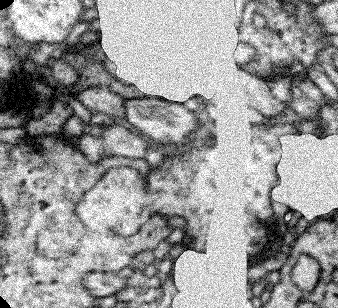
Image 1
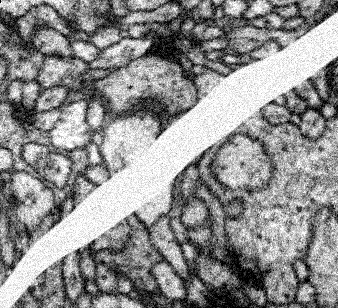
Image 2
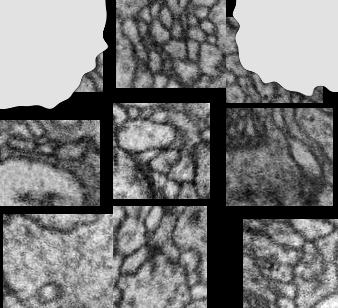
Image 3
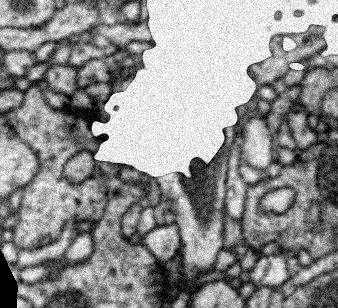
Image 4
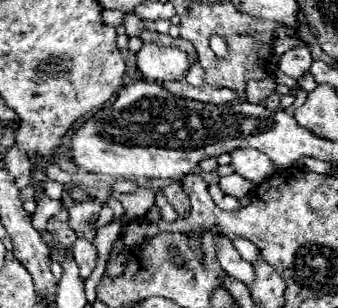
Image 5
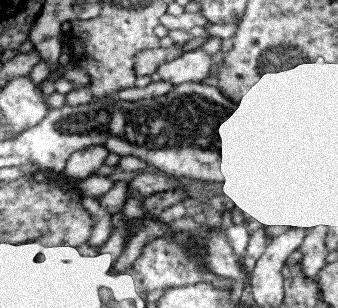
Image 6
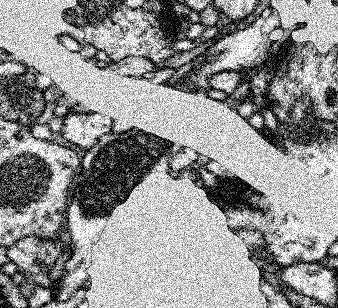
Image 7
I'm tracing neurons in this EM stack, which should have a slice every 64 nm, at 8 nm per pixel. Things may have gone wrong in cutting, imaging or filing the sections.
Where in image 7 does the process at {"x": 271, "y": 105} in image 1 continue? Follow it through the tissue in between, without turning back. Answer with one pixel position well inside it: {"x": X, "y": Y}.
{"x": 82, "y": 131}

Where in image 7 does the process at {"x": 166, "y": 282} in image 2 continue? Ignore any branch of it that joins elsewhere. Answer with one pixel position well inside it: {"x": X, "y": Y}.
{"x": 227, "y": 81}

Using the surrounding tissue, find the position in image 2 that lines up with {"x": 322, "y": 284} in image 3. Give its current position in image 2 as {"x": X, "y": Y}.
{"x": 21, "y": 181}

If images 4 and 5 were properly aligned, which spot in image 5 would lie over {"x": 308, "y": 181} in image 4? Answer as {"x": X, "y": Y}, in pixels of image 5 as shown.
{"x": 202, "y": 13}

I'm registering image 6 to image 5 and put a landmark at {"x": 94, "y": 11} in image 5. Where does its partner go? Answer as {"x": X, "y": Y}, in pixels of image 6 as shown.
{"x": 248, "y": 16}

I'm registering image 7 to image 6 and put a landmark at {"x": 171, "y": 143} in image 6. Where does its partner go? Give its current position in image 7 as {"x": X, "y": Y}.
{"x": 152, "y": 163}

